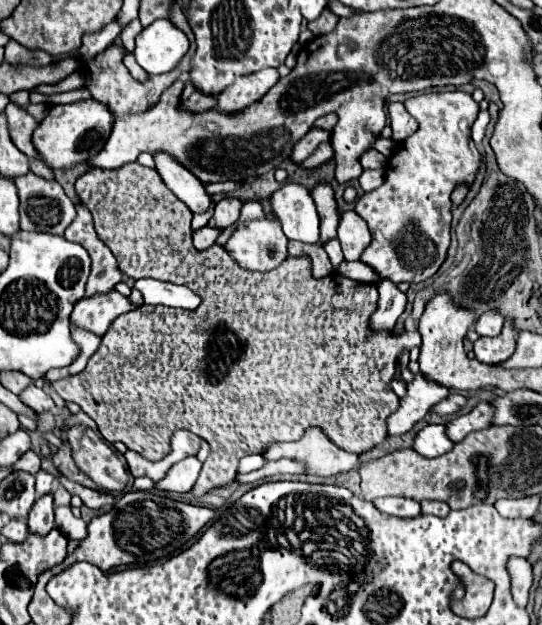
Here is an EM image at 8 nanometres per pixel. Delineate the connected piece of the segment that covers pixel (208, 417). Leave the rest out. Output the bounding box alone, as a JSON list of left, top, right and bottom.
[54,162,420,496]

